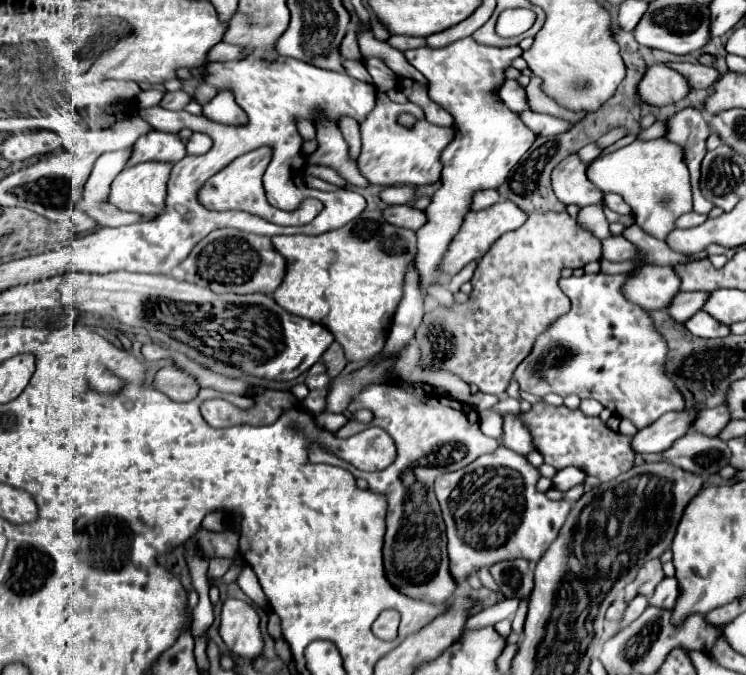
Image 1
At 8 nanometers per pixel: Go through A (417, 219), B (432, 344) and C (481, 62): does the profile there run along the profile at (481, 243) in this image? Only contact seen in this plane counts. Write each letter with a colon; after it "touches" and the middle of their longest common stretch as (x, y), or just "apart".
A: apart
B: touches (502, 235)
C: touches (449, 244)

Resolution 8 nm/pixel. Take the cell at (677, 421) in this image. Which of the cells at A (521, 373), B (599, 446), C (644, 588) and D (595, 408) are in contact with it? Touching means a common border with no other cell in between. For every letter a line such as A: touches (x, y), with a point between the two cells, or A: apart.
A: touches (661, 416)
B: touches (632, 446)
C: apart
D: apart

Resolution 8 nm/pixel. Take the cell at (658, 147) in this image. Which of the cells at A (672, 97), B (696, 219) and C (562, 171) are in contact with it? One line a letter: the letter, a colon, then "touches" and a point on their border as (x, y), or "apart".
A: apart
B: touches (681, 215)
C: touches (592, 181)

